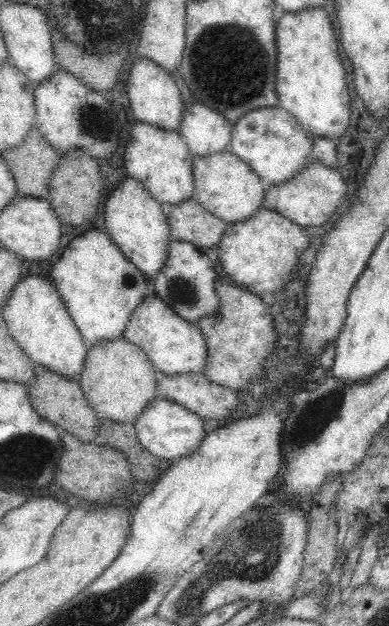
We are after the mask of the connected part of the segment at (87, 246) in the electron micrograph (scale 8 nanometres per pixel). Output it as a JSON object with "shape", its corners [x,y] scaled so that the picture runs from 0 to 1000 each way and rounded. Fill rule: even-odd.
{"shape":[[[244,364],[177,387],[147,420],[131,427],[129,447],[136,447],[226,556],[244,553],[244,548],[319,538],[337,500],[378,473],[370,438],[324,414],[272,371]]]}

